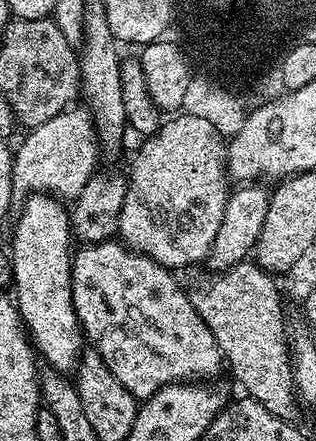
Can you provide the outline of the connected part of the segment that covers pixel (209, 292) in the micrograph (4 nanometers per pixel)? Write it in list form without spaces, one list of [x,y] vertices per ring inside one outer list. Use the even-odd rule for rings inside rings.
[[[245,260],[229,270],[211,275],[212,283],[204,282],[187,291],[192,307],[206,320],[206,328],[214,332],[223,361],[232,369],[243,393],[260,402],[266,412],[284,422],[295,419],[296,376],[290,349],[290,330],[284,327],[284,304],[280,300],[277,279],[255,261]]]

